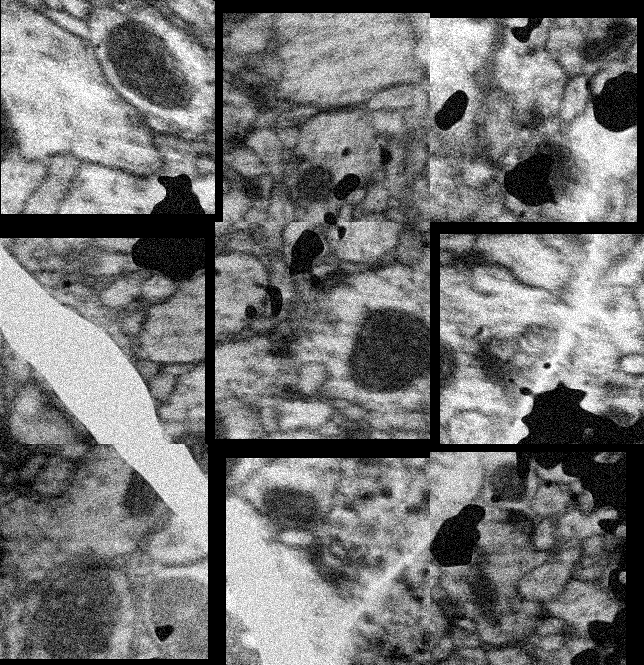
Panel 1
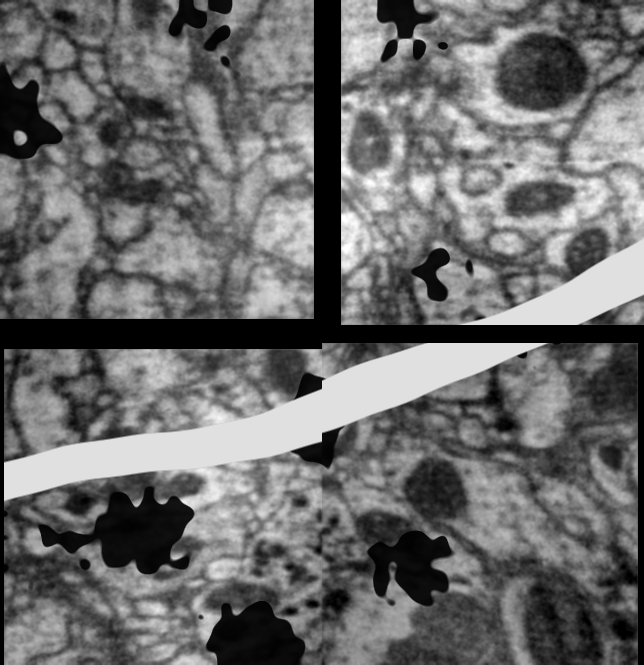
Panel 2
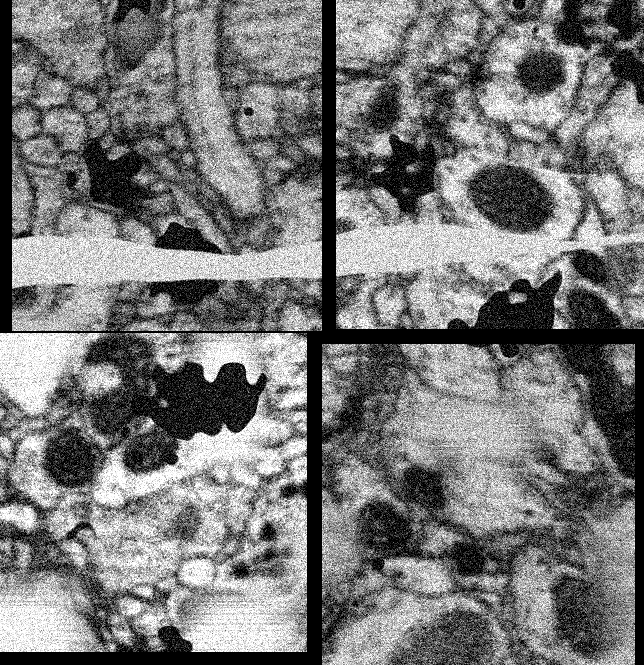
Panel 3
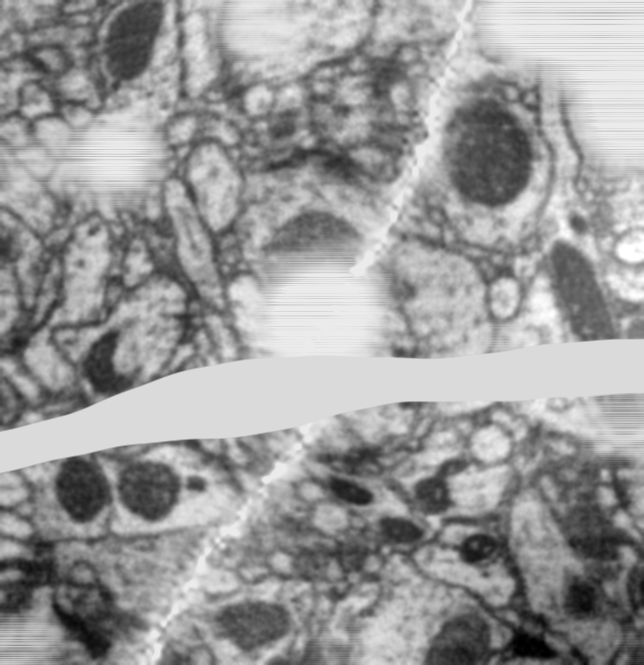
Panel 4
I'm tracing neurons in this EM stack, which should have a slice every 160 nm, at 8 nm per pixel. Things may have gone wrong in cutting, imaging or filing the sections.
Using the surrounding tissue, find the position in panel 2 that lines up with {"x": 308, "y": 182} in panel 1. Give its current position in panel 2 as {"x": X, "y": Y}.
{"x": 379, "y": 160}

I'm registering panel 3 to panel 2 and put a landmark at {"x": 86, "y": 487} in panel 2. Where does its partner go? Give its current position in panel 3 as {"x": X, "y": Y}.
{"x": 75, "y": 448}

